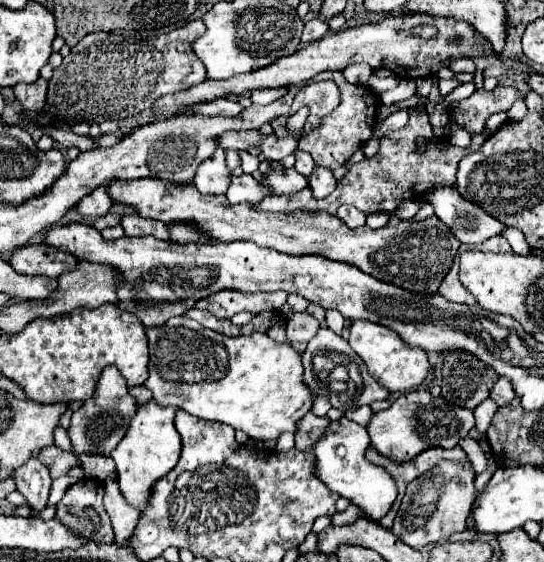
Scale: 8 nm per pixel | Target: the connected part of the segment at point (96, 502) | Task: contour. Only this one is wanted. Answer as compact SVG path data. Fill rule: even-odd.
M77 482L73 484L65 496L61 498L61 502L57 504L57 520L61 520L65 526L69 526L73 532L81 534L81 536L89 536L93 532L93 524L87 518L87 508L97 510L97 516L101 518L101 526L97 528L97 542L113 542L113 534L111 534L111 522L109 516L103 508L103 484L97 482L97 486L93 482Z

